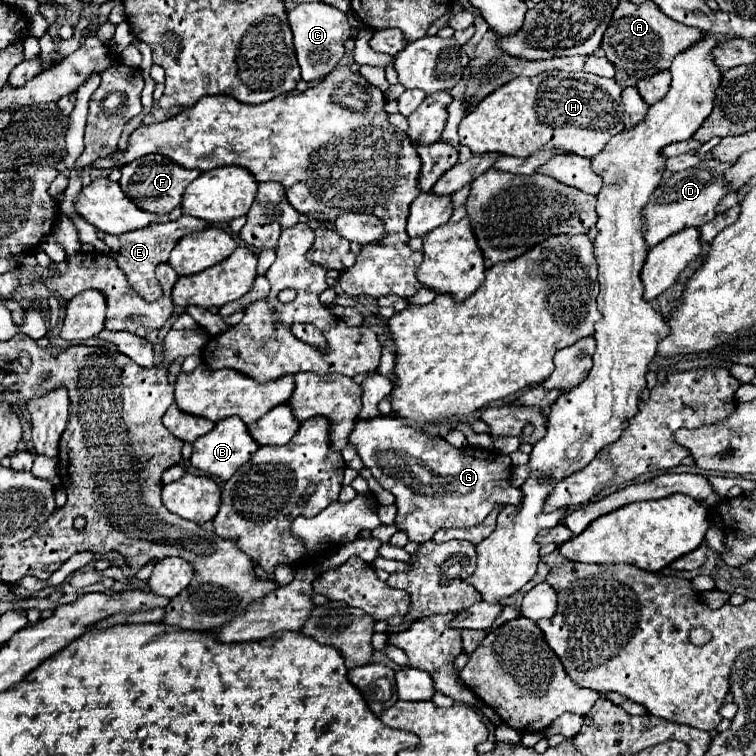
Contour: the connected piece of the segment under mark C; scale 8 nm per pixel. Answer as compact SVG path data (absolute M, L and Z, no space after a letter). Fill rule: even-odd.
M317 1L317 3L295 5L287 13L287 21L293 31L293 41L295 41L295 51L297 51L297 61L301 67L303 81L317 83L317 81L325 79L337 67L339 59L345 53L345 41L349 39L349 33L351 33L347 15L333 5ZM315 57L319 57L319 59L315 59Z

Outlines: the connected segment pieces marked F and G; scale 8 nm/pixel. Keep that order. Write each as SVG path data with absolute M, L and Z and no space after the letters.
M147 155L147 157L141 157L133 163L123 165L121 173L123 173L119 179L121 189L139 209L149 211L149 213L157 213L157 215L167 215L181 203L181 195L183 195L185 187L193 179L197 179L201 171L197 171L197 169L189 171L163 155Z
M377 415L373 419L359 419L349 433L349 443L355 447L363 465L373 473L383 489L397 497L395 525L407 533L409 541L429 541L441 527L473 527L499 503L499 483L507 481L507 505L519 505L523 493L511 487L511 457L449 445L443 437L427 435L417 427L409 427L395 417Z

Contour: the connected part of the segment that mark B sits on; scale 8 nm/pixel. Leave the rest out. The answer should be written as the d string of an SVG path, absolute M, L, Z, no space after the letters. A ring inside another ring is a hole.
M227 417L219 423L215 423L215 427L199 437L195 443L193 443L193 455L191 455L191 465L195 469L201 469L203 473L211 475L211 477L219 477L221 481L227 481L241 465L245 465L253 453L259 449L259 445L251 439L251 435L247 433L247 427L241 419L237 417Z

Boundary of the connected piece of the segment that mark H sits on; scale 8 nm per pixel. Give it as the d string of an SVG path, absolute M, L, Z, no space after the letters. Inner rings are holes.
M541 73L531 79L513 79L511 83L499 87L499 91L487 95L475 113L465 115L459 123L459 137L461 145L467 145L473 153L501 153L513 157L527 157L535 155L541 149L555 149L565 153L577 153L581 157L595 157L603 151L605 143L625 129L621 123L623 117L623 103L621 103L623 87L615 79L597 77L591 73Z

